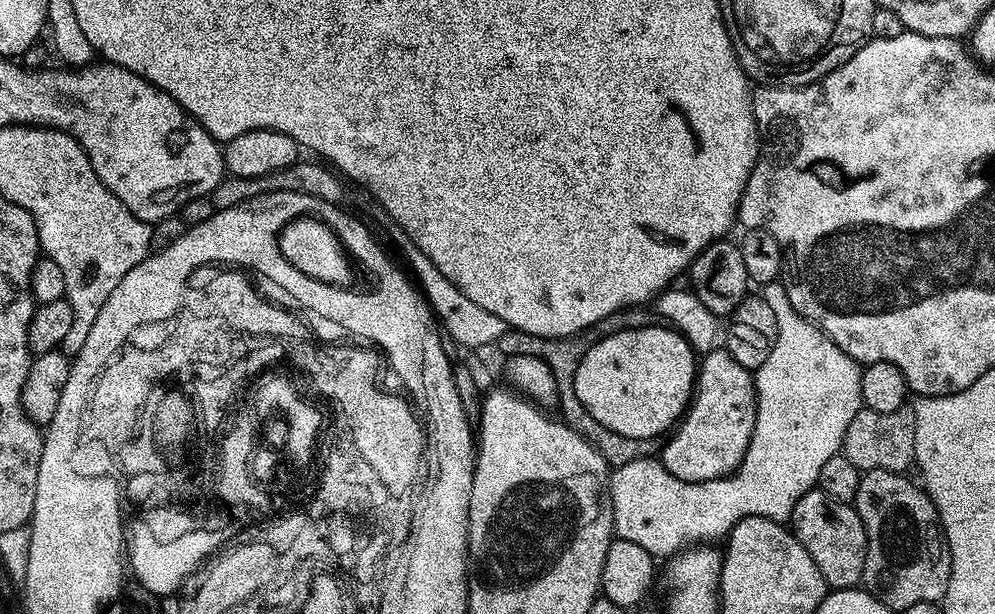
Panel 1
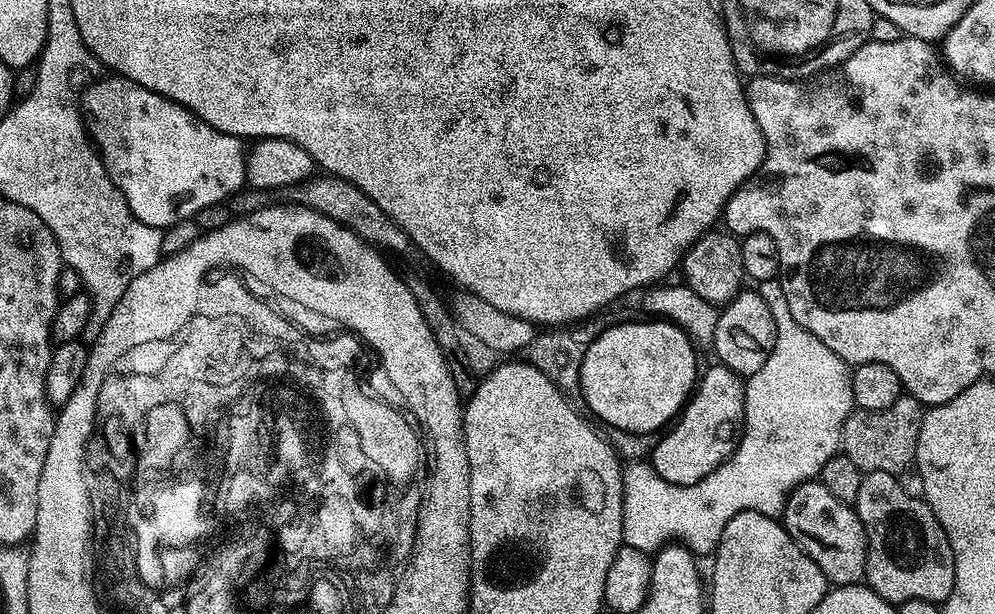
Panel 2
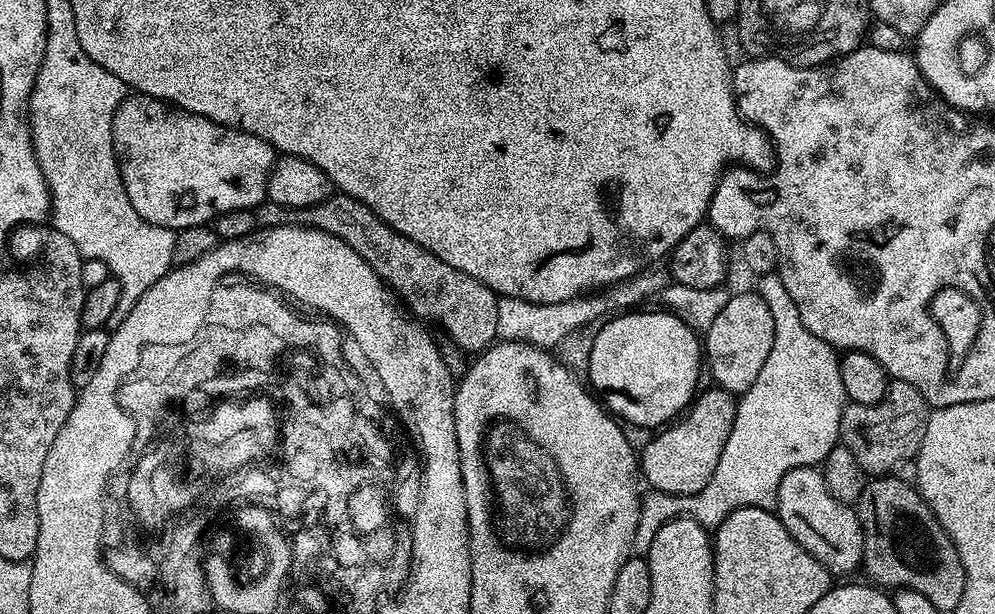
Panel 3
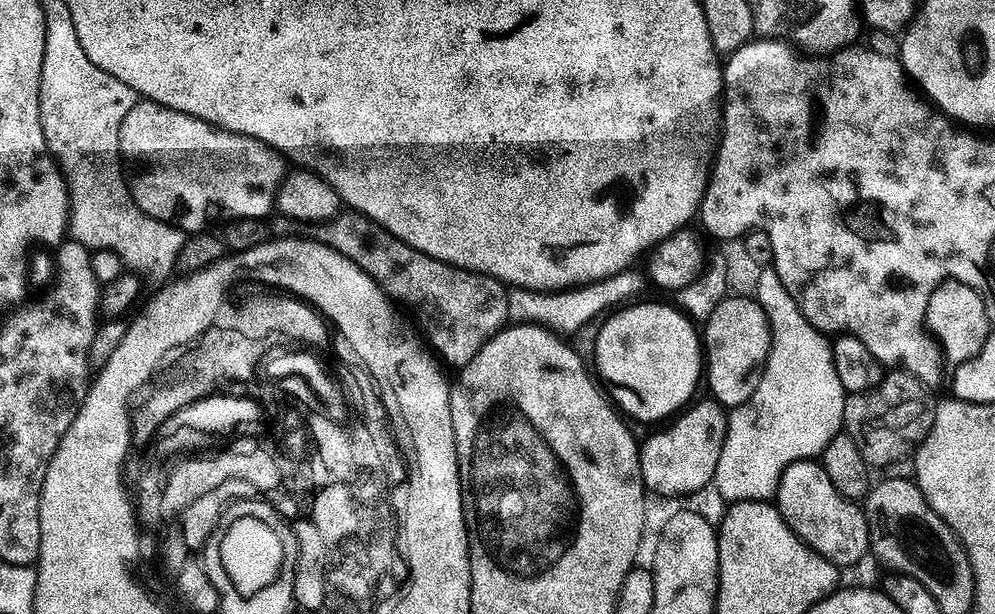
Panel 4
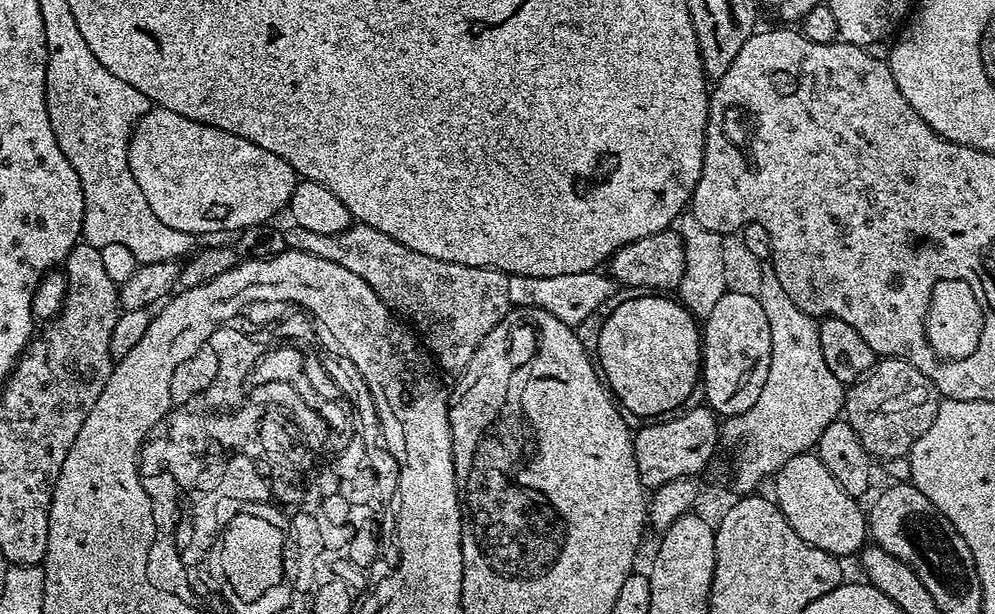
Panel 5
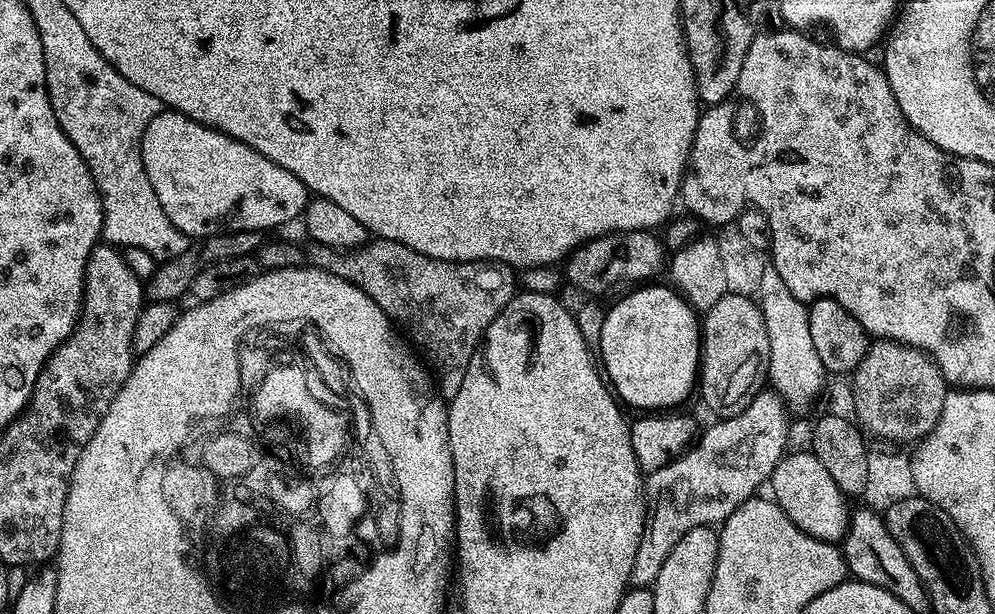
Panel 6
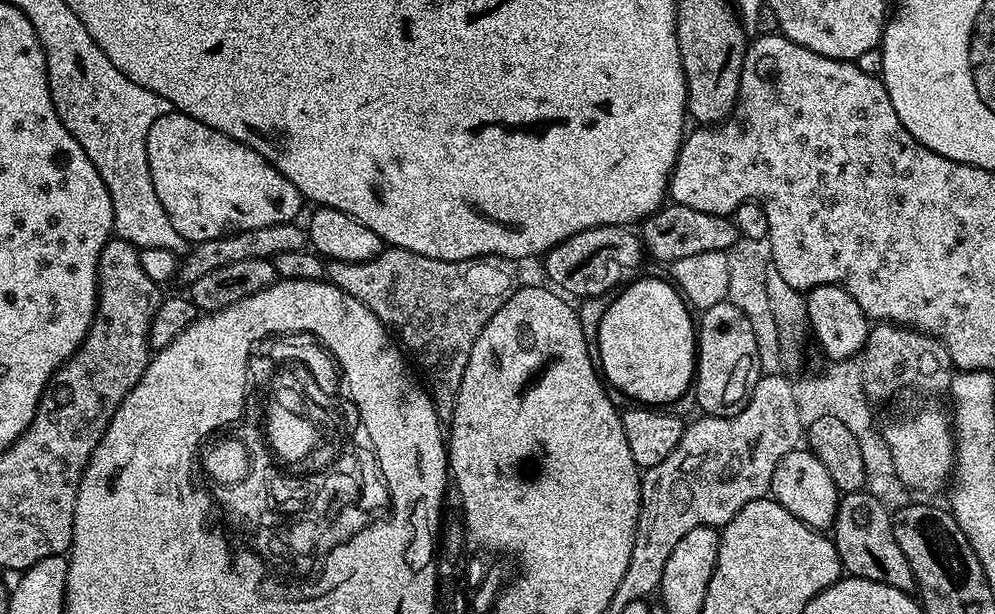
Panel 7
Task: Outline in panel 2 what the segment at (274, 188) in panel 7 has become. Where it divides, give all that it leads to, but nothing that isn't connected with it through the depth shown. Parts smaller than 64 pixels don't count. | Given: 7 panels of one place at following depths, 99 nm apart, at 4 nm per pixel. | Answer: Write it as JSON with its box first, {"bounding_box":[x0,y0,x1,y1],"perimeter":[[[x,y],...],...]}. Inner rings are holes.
{"bounding_box":[82,74,248,230],"perimeter":[[[112,74],[107,78],[109,80],[100,81],[90,92],[85,91],[83,93],[82,108],[86,113],[86,127],[93,141],[98,145],[98,151],[101,158],[104,159],[106,170],[110,174],[113,182],[118,186],[118,190],[122,190],[122,194],[126,198],[126,202],[130,206],[134,218],[146,222],[146,226],[154,226],[155,228],[163,230],[172,224],[193,219],[202,210],[206,210],[206,206],[214,206],[215,204],[231,201],[232,197],[245,187],[248,179],[246,172],[248,157],[246,155],[246,146],[244,150],[245,141],[241,139],[241,137],[219,132],[214,126],[202,122],[202,118],[195,116],[188,108],[183,108],[181,104],[167,100],[162,94],[146,90],[146,86],[138,86],[132,80],[126,80],[119,74]]]}

